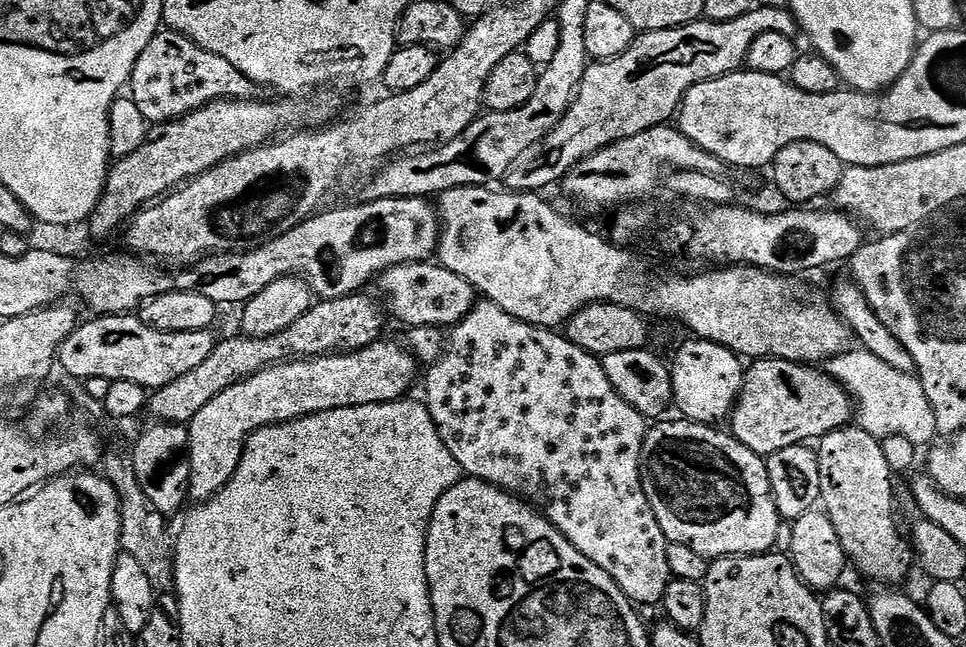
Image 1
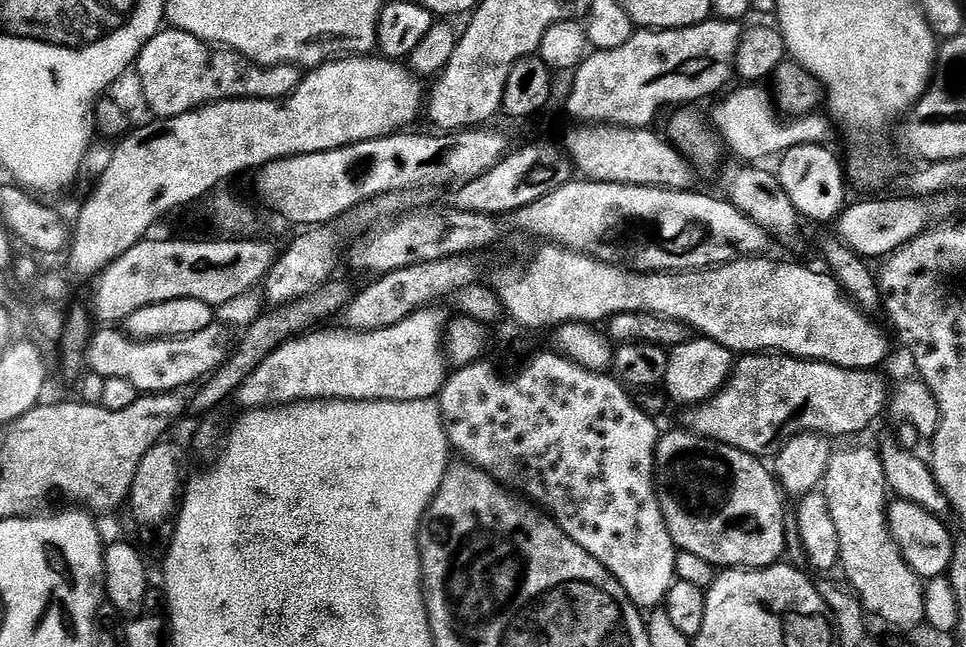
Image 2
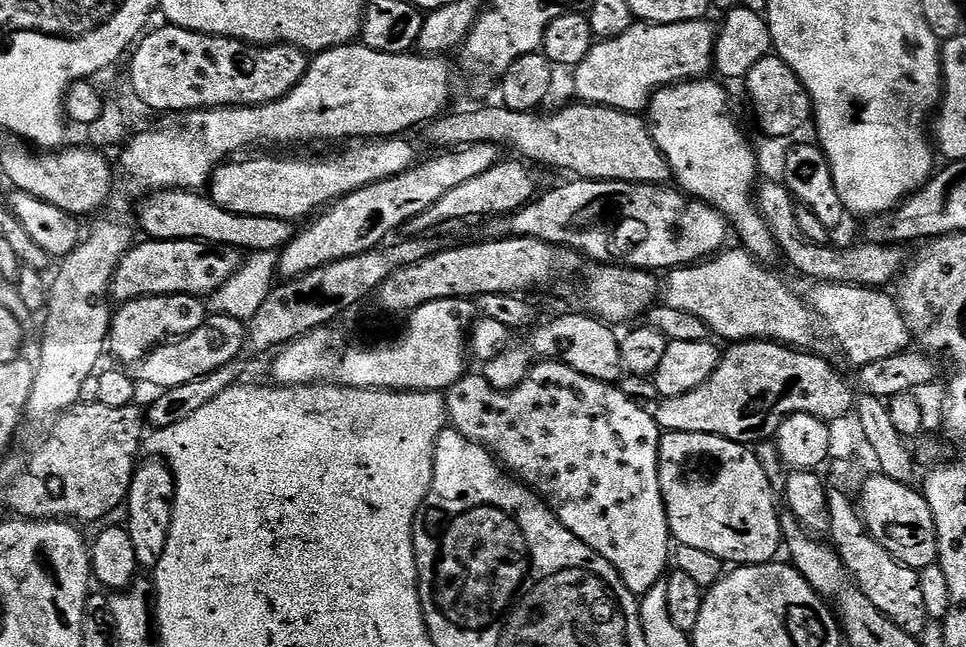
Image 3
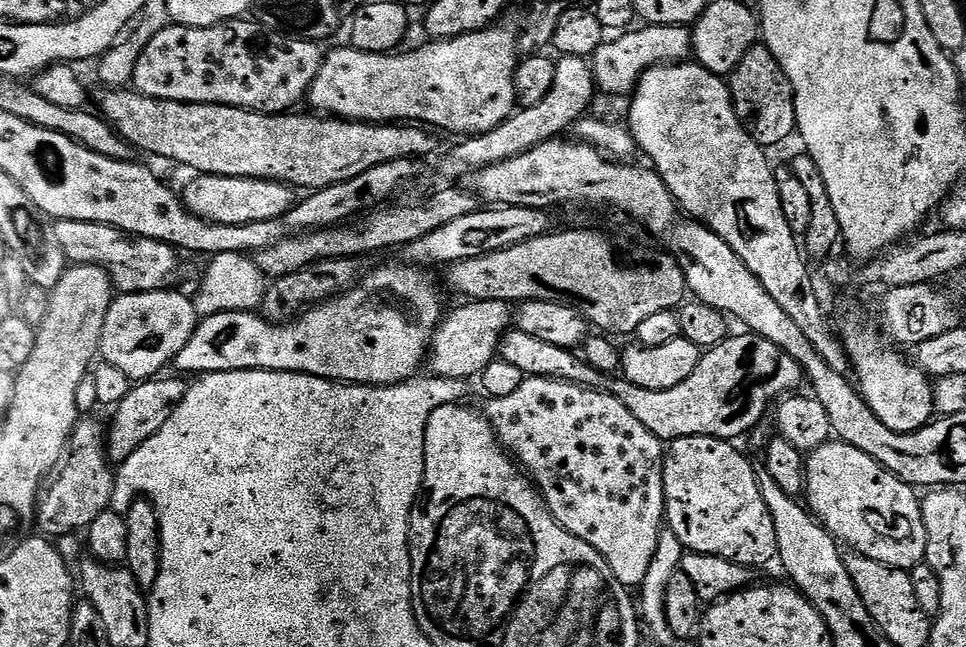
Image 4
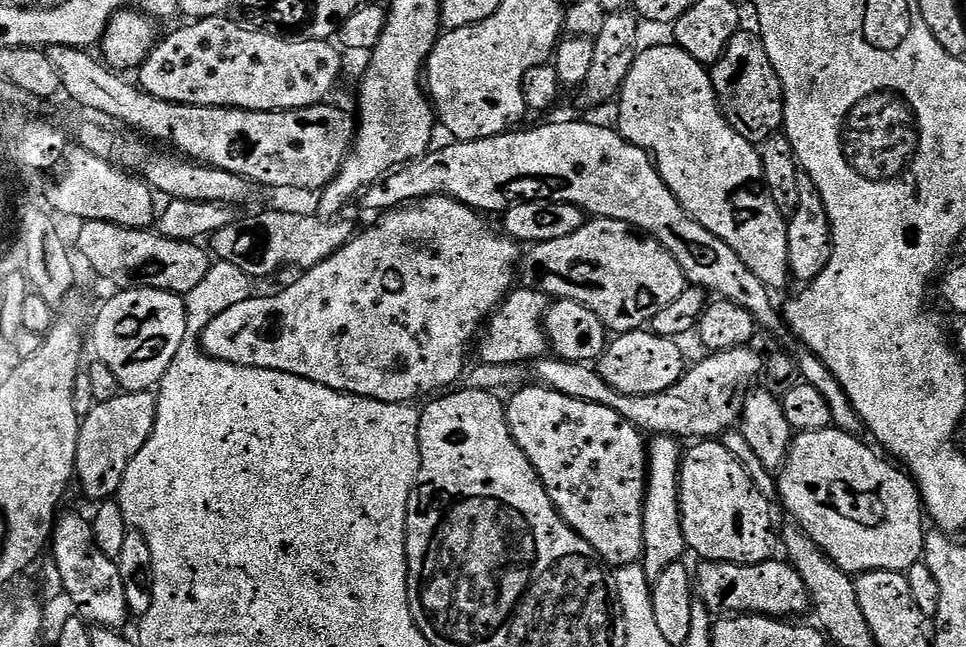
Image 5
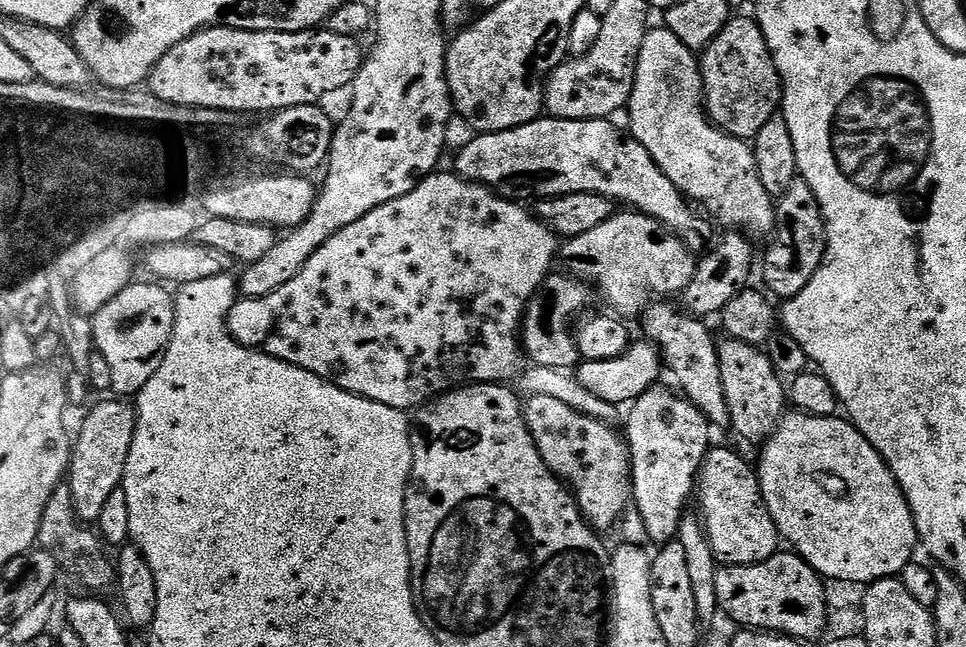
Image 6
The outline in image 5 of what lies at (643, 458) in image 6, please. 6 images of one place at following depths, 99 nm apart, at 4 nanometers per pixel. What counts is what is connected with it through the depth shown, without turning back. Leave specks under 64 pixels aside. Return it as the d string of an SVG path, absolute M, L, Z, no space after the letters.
M656 434L647 445L648 485L644 495L642 514L642 542L644 554L642 563L650 581L654 582L666 566L681 563L688 543L680 525L680 462L682 459L681 441L674 436Z

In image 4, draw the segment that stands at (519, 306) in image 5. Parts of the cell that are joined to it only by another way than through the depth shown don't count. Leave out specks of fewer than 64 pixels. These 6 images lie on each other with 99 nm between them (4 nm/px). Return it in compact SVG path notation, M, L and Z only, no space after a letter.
M468 300L461 308L445 315L437 323L430 345L431 371L438 376L471 381L479 377L497 359L500 340L514 324L514 308L506 300Z

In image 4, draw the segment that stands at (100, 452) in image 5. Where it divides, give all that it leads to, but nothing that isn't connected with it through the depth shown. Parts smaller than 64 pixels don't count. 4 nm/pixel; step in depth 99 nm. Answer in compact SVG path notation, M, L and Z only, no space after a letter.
M160 376L133 385L130 394L111 413L112 425L109 423L106 428L106 451L113 465L123 464L130 454L134 454L134 450L138 450L138 446L142 446L142 442L154 438L154 434L166 426L166 418L170 418L170 414L185 397L187 381L178 376L166 377Z

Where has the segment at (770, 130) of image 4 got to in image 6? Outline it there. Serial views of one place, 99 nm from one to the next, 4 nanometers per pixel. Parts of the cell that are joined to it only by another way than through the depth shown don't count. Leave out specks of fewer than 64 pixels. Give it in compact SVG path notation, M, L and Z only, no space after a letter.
M736 18L729 19L726 27L717 34L711 42L708 43L707 48L703 49L702 55L699 57L700 73L702 74L702 82L704 83L704 110L708 114L708 119L716 125L717 128L724 132L729 132L732 136L737 136L739 140L746 140L749 142L755 141L758 130L762 130L762 126L766 126L766 122L770 122L772 116L777 115L778 109L782 104L782 85L780 82L780 72L776 68L774 58L768 49L766 38L762 34L760 25L756 23L755 19L748 18L748 20L736 20Z

